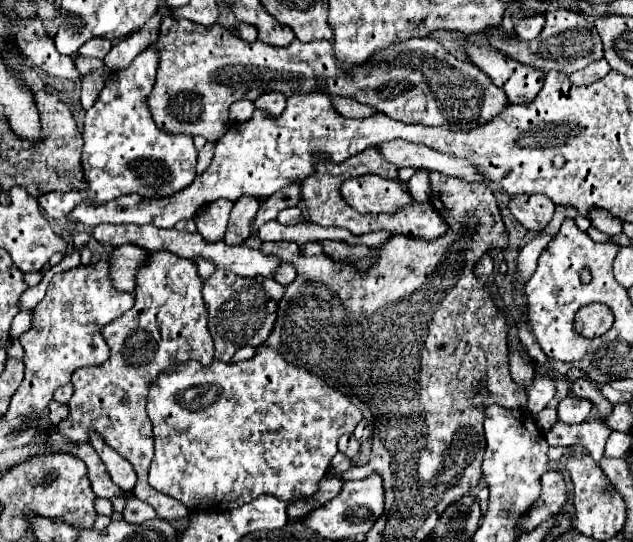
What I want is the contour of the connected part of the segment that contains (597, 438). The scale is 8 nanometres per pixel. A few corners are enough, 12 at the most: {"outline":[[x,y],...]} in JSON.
{"outline":[[601,420],[561,424],[545,432],[551,446],[591,448],[595,462],[611,428]]}

